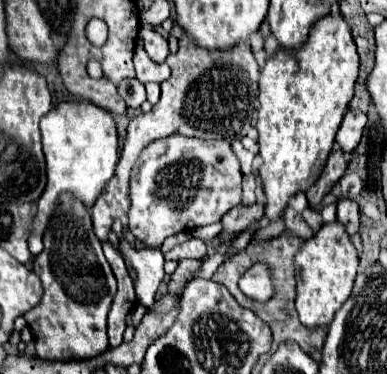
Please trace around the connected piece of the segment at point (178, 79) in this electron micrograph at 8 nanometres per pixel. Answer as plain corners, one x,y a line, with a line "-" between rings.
182,35
178,53
168,55
166,63
170,65
172,75
162,83
160,101
152,107
150,113
140,113
130,121
116,175
104,187
102,195
92,207
94,233
102,243
108,241
114,221
128,215
130,173
146,145
174,133
198,139
232,141
242,139
252,127
252,115
256,109
254,103
258,95
258,63
246,43
240,43
230,51
208,51
198,47
190,35

